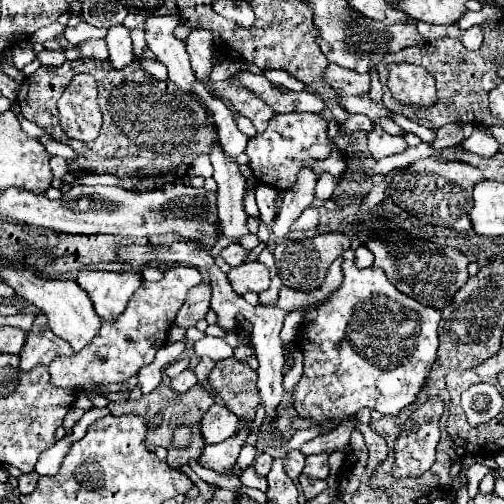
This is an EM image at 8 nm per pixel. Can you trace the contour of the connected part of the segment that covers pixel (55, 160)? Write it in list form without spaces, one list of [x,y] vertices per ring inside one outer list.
[[[52,157],[50,159],[50,167],[54,173],[54,181],[58,183],[58,187],[62,187],[62,177],[68,173],[68,163],[62,157]]]

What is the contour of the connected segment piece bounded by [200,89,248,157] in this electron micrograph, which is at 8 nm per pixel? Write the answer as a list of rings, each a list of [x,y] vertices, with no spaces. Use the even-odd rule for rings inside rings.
[[[202,89],[202,99],[206,101],[206,105],[212,109],[214,113],[214,121],[216,121],[216,129],[218,129],[218,141],[220,147],[224,149],[226,155],[230,157],[238,157],[248,143],[248,137],[244,133],[238,131],[236,121],[234,121],[234,113],[232,109],[218,97],[210,97],[204,89]]]

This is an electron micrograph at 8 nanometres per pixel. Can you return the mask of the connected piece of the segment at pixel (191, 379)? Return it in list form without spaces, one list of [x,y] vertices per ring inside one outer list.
[[[184,369],[180,375],[176,375],[172,381],[170,381],[170,387],[174,389],[174,391],[178,391],[178,393],[184,393],[184,391],[188,391],[190,387],[194,387],[196,385],[196,375],[190,371],[190,369]]]

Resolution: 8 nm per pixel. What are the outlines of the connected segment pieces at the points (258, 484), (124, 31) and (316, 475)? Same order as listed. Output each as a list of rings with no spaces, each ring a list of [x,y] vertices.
[[[246,467],[244,473],[240,475],[240,481],[242,481],[242,485],[246,485],[246,487],[254,487],[254,489],[266,491],[266,477],[258,475],[258,473],[254,471],[254,467]]]
[[[112,25],[108,27],[106,33],[106,43],[108,43],[108,51],[110,51],[110,63],[116,69],[122,69],[124,65],[128,65],[130,61],[134,61],[134,51],[132,51],[132,41],[130,41],[130,29],[120,25]]]
[[[320,453],[320,455],[308,455],[306,457],[306,465],[304,465],[304,475],[308,475],[310,479],[326,479],[328,477],[328,453]]]

